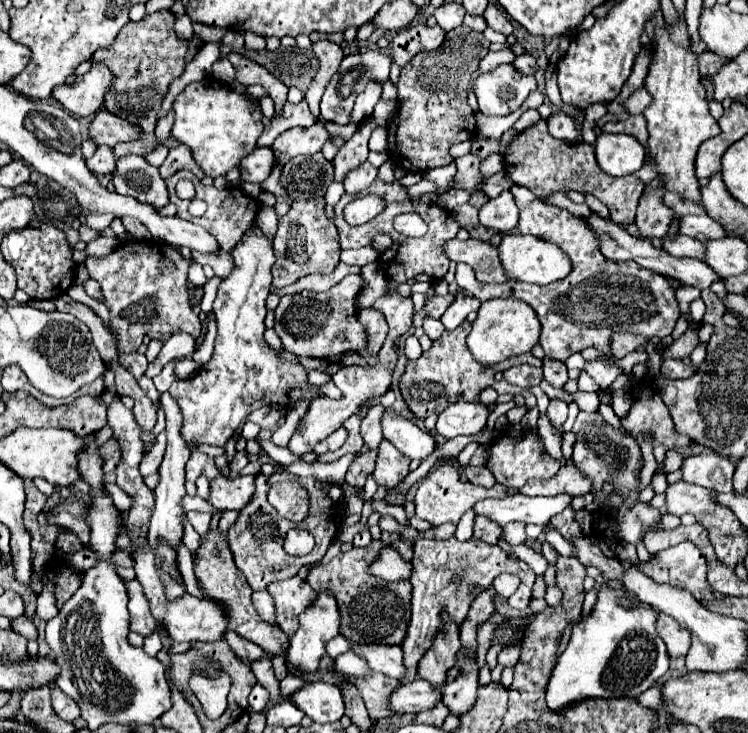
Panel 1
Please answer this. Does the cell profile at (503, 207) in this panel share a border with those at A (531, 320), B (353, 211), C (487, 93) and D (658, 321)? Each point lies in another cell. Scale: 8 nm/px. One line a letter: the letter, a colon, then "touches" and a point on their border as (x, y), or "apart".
A: apart
B: apart
C: apart
D: touches (517, 206)

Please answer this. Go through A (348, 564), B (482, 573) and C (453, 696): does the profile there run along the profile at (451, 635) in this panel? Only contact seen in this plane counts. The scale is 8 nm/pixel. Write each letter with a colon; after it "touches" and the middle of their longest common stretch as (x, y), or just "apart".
A: apart
B: touches (430, 647)
C: touches (456, 656)

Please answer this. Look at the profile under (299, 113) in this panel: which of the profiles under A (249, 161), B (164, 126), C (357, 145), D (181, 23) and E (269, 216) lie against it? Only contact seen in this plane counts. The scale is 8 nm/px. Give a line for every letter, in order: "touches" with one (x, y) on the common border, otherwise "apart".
A: touches (263, 146)
B: apart
C: apart
D: apart
E: apart

